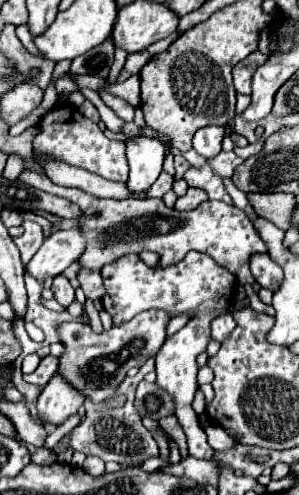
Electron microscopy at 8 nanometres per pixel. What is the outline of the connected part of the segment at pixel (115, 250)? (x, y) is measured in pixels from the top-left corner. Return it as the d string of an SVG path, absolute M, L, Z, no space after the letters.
M23 170L19 174L19 180L47 193L65 196L71 202L77 202L81 210L85 210L85 218L79 220L81 224L79 228L83 230L87 238L87 248L85 248L85 254L81 256L81 262L77 262L79 266L89 266L93 270L99 270L105 264L111 264L113 260L129 252L139 254L141 250L151 250L159 256L158 266L167 268L181 262L187 252L197 250L197 252L209 254L217 264L227 268L237 278L237 283L246 290L252 309L270 316L275 315L274 308L263 304L254 292L253 276L249 270L249 258L253 254L265 254L267 246L265 242L261 242L261 238L253 230L253 224L245 216L245 212L235 208L233 204L207 200L191 212L179 212L179 210L167 208L161 198L125 198L125 200L97 198L77 188L57 186L45 174L39 174L35 170Z

